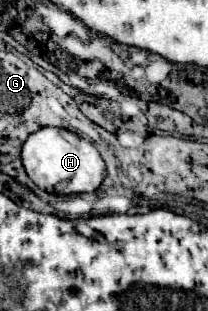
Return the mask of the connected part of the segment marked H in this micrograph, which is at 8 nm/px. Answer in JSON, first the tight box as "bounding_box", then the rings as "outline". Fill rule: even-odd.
{"bounding_box":[21,127,105,195],"outline":[[[41,127],[31,133],[21,151],[23,167],[29,179],[43,191],[55,195],[71,195],[71,193],[93,193],[105,175],[105,163],[97,151],[97,147],[61,127]]]}

